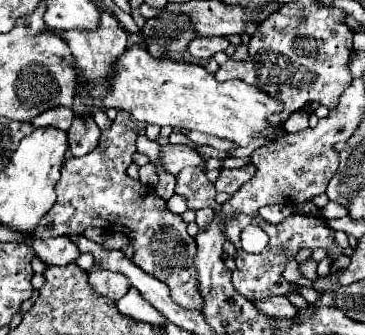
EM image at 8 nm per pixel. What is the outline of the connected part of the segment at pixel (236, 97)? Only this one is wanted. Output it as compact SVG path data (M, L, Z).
M133 45L121 55L115 67L115 79L109 95L91 99L97 109L123 109L141 123L155 123L159 127L171 125L175 129L201 131L221 139L229 139L239 147L247 147L255 135L265 135L267 143L285 135L283 123L271 125L269 117L283 111L283 103L265 91L247 85L241 79L217 81L197 63L177 63L171 59L153 59L143 45Z

